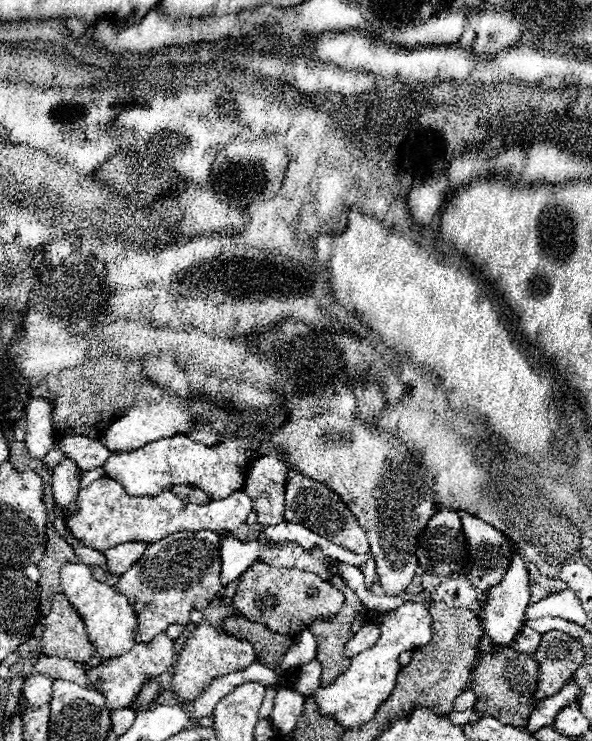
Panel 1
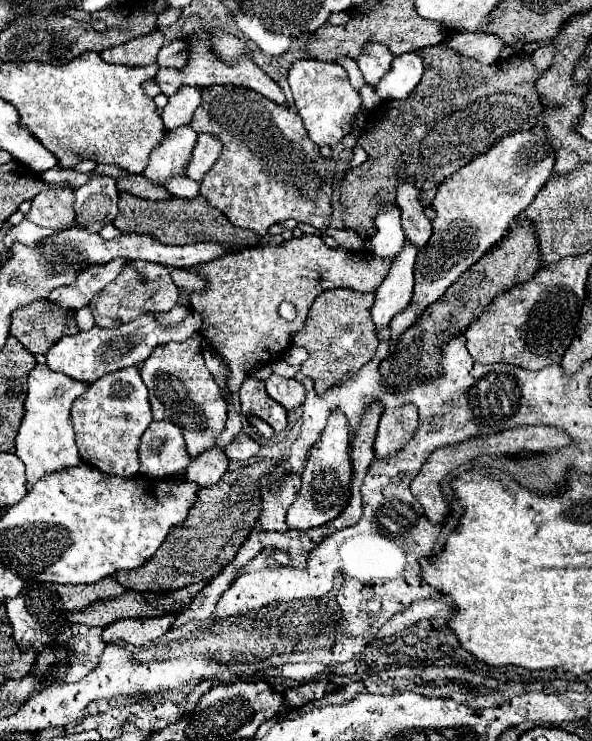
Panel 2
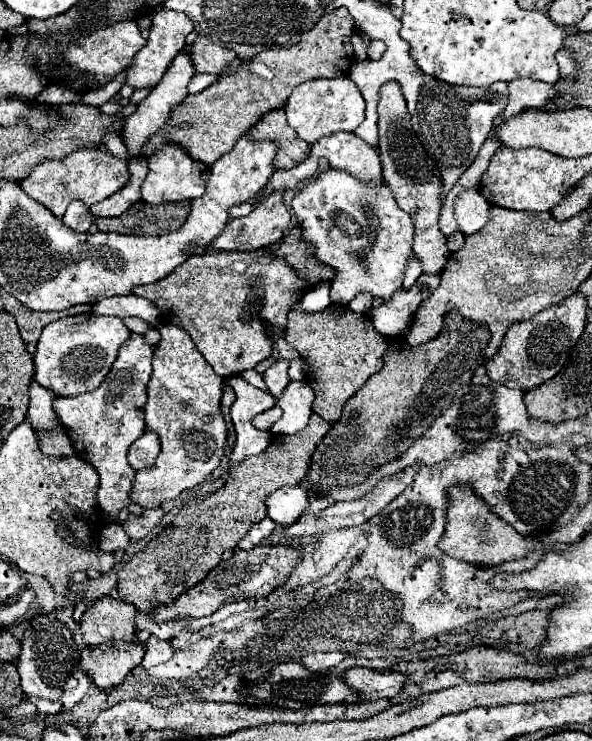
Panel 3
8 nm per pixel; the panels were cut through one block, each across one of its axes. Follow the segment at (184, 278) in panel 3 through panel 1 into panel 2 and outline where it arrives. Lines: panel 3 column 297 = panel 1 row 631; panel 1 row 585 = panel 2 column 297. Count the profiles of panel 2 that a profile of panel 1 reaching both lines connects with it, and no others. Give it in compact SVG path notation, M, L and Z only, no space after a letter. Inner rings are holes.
M302 234L280 246L264 244L244 248L204 264L202 274L206 274L210 286L208 292L194 294L190 306L204 318L204 338L208 338L212 348L230 366L230 392L238 394L238 388L256 362L272 364L280 360L292 346L294 334L304 326L306 314L318 294L332 288L376 292L382 278L390 272L392 260L394 258L380 258L370 250L346 252L342 248L330 248L320 236ZM282 302L290 302L296 308L296 320L290 324L278 314Z

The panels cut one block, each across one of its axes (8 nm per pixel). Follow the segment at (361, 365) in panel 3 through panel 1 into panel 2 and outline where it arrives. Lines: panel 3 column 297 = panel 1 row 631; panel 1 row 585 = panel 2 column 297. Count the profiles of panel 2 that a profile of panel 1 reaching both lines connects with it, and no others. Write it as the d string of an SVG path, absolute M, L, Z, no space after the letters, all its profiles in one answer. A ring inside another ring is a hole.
M348 288L326 290L316 298L306 318L306 326L302 326L302 330L298 330L294 336L294 344L308 350L308 360L300 366L300 370L314 380L318 394L342 382L350 372L358 370L374 356L378 338L374 338L376 332L370 318L372 304L374 294L364 294Z

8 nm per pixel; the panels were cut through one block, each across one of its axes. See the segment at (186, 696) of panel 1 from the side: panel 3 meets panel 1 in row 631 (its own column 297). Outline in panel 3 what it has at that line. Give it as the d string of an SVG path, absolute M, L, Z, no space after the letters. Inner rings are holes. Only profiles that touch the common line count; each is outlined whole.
M330 168L294 196L292 210L298 216L298 224L302 226L304 238L316 246L314 254L318 256L318 260L322 260L324 264L336 270L336 278L332 280L330 286L330 298L334 304L348 304L358 292L370 292L372 296L380 296L388 300L390 294L400 290L406 258L412 252L414 224L410 216L398 208L386 184L378 184L378 186L362 184L350 174Z

